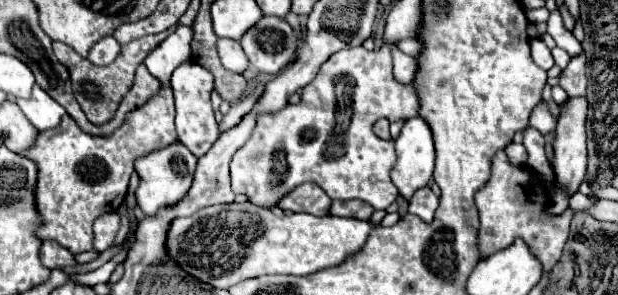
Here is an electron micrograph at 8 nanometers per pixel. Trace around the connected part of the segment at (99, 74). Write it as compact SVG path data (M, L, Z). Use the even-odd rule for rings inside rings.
M165 30L161 34L153 34L153 36L143 36L143 38L137 38L137 40L131 40L129 44L123 44L121 46L121 52L117 56L115 62L107 64L107 66L95 66L91 64L87 58L81 58L73 48L69 46L63 46L61 42L53 42L53 52L57 56L57 60L67 66L69 70L69 76L71 76L71 84L73 84L73 94L75 94L75 100L79 102L81 110L85 112L87 120L91 120L93 124L105 124L107 120L113 118L121 98L129 92L129 88L133 86L133 78L135 78L135 68L145 60L145 56L157 48L169 34L173 32L171 30Z

